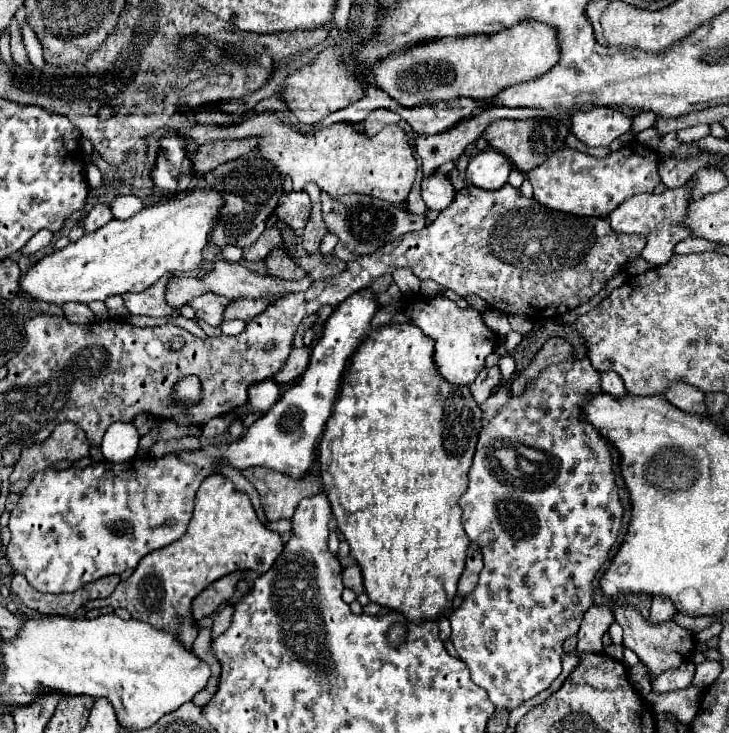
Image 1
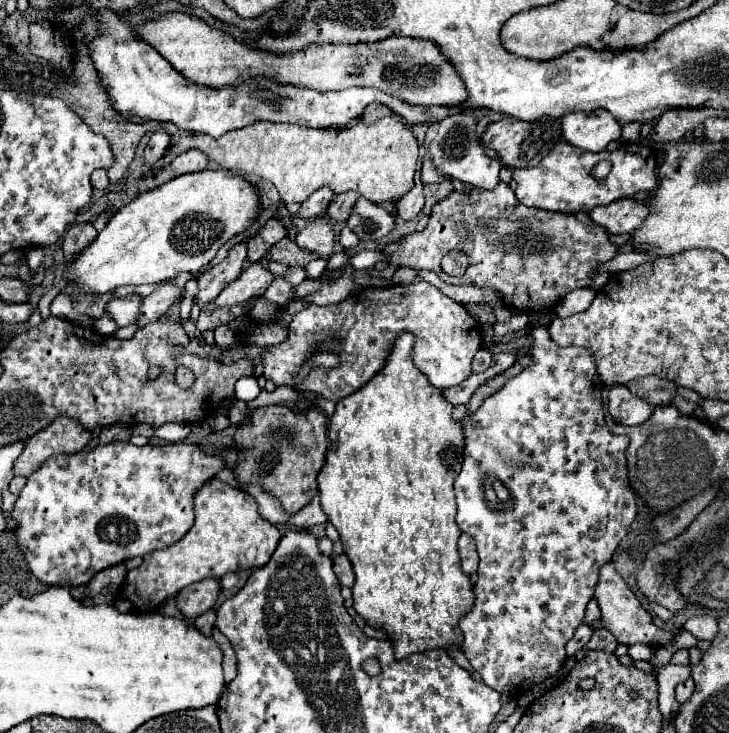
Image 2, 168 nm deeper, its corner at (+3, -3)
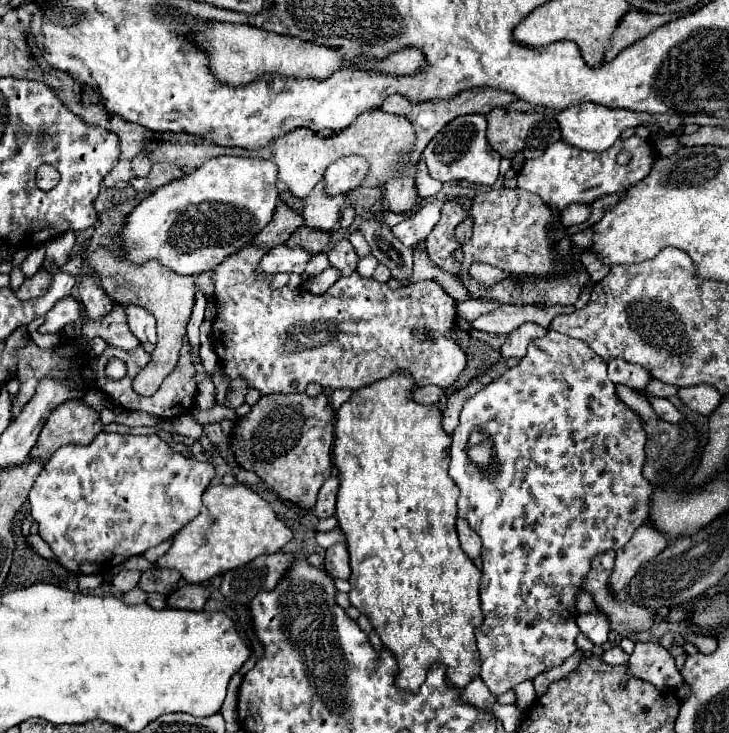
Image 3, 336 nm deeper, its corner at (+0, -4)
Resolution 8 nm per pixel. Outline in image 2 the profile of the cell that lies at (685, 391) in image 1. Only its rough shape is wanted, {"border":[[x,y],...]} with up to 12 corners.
{"border":[[656,378],[630,382],[628,390],[652,406],[672,404],[674,382]]}

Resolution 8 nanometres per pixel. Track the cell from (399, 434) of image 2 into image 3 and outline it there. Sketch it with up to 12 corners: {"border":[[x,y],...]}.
{"border":[[401,373],[337,411],[349,601],[419,691],[481,671],[451,437]]}

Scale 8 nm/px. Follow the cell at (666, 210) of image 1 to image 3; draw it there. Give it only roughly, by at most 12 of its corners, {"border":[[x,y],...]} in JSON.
{"border":[[569,205],[561,211],[559,223],[575,227],[589,219],[589,205]]}

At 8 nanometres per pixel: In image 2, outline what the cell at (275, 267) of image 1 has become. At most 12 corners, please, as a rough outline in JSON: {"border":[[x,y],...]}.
{"border":[[284,238],[270,258],[286,266],[306,266],[316,254]]}

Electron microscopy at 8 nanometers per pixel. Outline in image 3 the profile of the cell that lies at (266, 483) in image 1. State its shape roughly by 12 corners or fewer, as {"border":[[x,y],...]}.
{"border":[[325,393],[263,395],[233,455],[307,511],[333,471]]}

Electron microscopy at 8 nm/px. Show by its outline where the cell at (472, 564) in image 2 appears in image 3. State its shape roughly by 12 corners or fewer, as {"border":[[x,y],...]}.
{"border":[[457,517],[461,549],[471,559],[481,553],[481,539]]}

